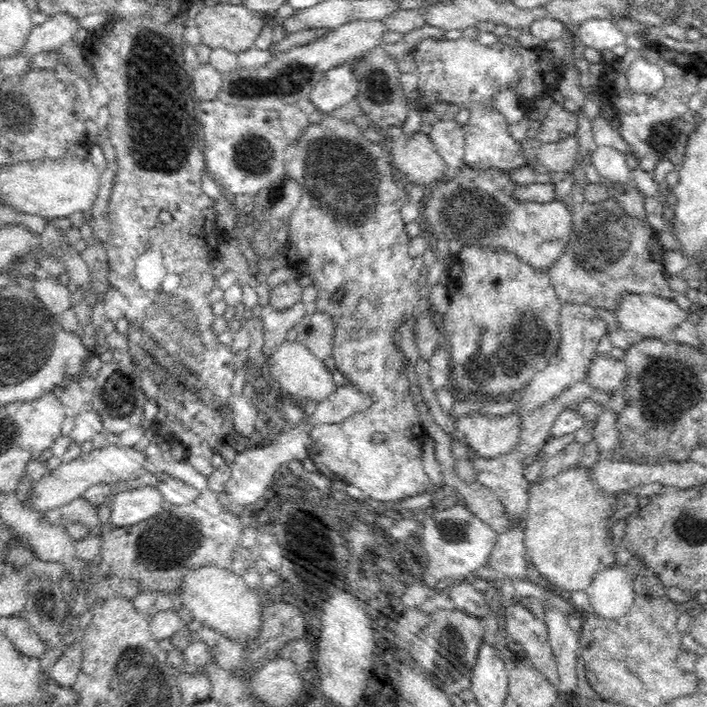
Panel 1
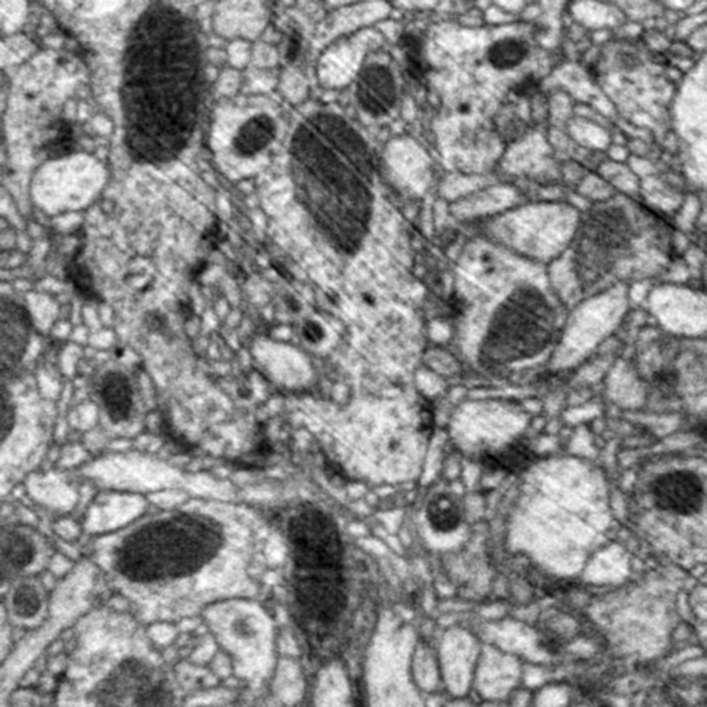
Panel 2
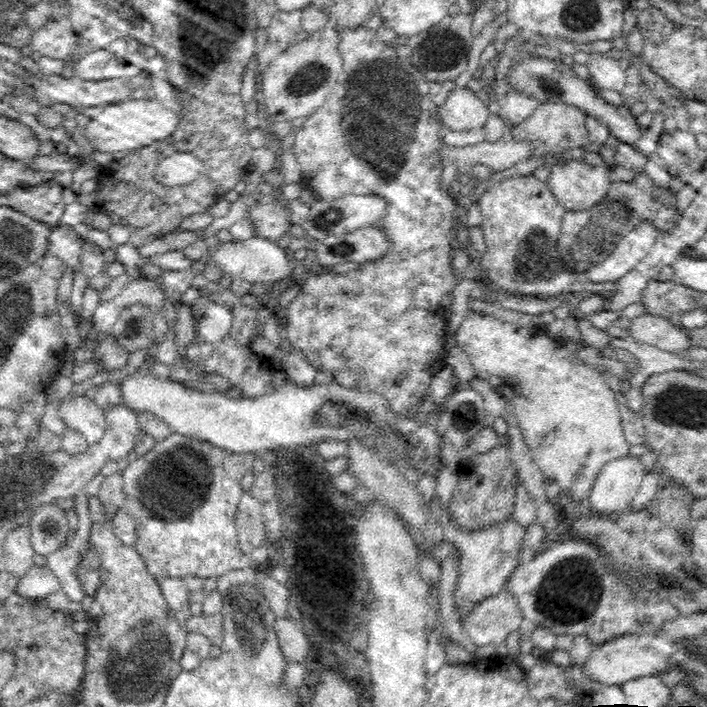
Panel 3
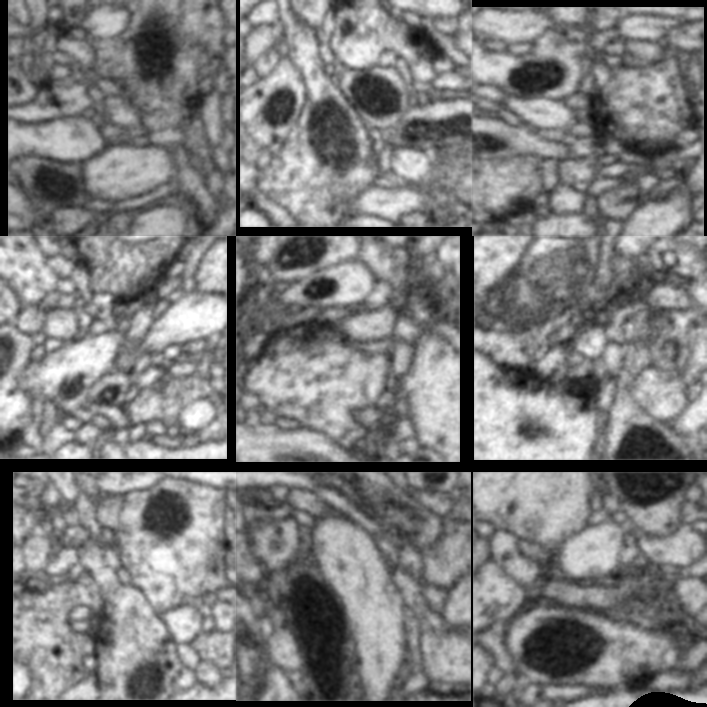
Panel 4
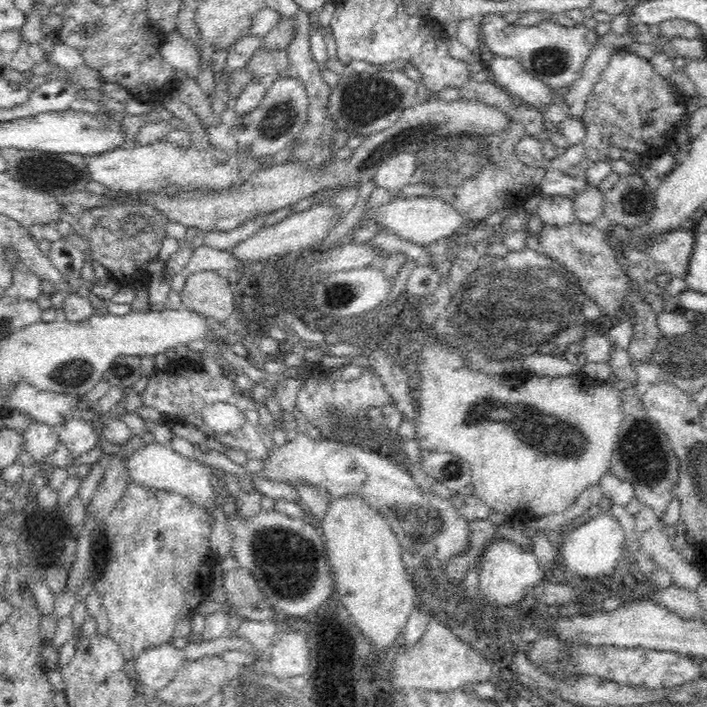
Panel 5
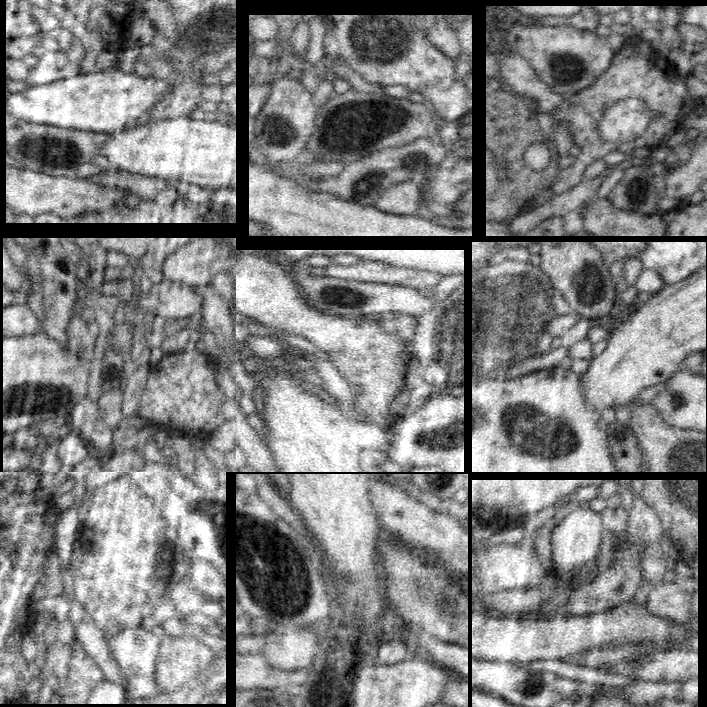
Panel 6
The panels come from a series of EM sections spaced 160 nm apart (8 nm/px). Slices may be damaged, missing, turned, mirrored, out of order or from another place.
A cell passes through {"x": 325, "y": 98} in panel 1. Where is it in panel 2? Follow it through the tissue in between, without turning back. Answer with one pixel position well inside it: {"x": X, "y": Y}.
{"x": 340, "y": 62}

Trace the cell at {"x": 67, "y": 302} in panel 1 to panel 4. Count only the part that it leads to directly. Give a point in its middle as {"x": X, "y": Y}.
{"x": 65, "y": 324}

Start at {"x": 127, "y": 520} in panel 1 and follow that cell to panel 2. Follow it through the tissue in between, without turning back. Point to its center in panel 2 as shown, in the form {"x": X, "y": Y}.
{"x": 112, "y": 510}

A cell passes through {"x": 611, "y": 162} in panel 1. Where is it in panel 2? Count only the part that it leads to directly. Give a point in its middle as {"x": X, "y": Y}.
{"x": 587, "y": 133}

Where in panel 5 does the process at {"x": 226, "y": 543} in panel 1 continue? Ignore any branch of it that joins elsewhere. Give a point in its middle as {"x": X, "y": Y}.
{"x": 154, "y": 560}

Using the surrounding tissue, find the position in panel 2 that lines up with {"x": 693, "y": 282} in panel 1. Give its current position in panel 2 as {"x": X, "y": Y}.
{"x": 706, "y": 270}

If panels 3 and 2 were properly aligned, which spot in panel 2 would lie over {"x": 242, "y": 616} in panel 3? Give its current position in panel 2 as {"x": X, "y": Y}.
{"x": 243, "y": 646}

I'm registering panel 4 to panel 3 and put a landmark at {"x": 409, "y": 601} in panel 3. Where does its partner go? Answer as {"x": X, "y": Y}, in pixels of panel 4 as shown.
{"x": 390, "y": 633}

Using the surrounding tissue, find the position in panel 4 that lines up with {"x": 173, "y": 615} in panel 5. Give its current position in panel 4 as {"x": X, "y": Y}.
{"x": 187, "y": 585}

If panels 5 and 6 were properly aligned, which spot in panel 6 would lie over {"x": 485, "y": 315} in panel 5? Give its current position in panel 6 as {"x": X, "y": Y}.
{"x": 483, "y": 326}

